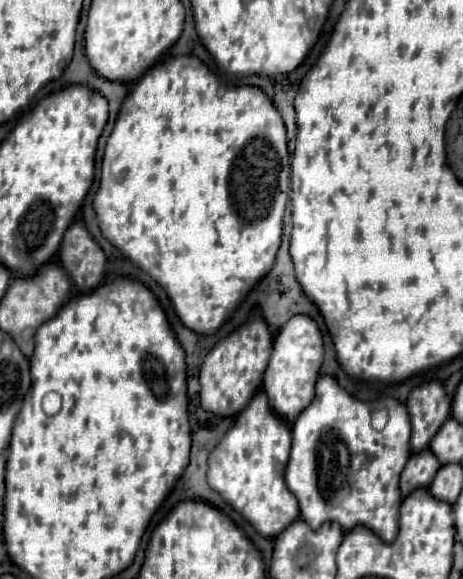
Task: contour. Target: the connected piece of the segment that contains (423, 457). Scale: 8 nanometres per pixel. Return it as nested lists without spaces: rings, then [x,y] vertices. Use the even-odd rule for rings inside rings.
[[[432,450],[412,454],[400,480],[402,496],[408,496],[416,488],[428,488],[438,468],[440,468],[440,462],[436,460],[436,456],[432,456]]]

